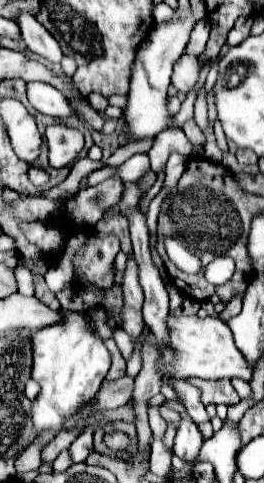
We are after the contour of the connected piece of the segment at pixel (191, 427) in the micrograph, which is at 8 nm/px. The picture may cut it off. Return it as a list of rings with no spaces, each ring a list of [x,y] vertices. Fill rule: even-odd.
[[[182,418],[182,424],[176,432],[176,440],[174,440],[174,448],[172,448],[174,454],[180,460],[192,464],[198,458],[202,442],[204,442],[204,438],[202,438],[198,426],[190,418]]]

